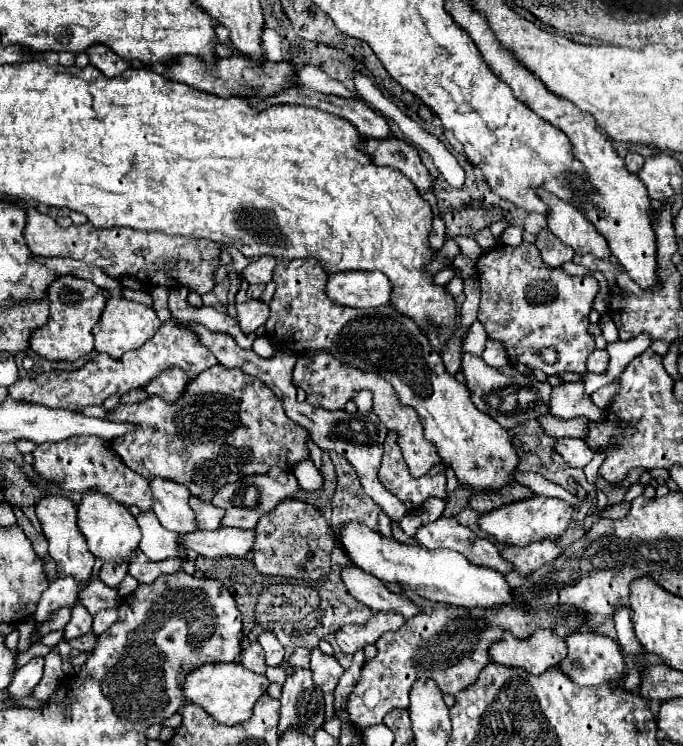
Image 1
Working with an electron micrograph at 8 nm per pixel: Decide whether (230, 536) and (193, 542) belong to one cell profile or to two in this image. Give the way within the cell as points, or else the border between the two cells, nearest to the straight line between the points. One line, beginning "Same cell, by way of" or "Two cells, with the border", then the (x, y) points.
Same cell, by way of (212, 540)

